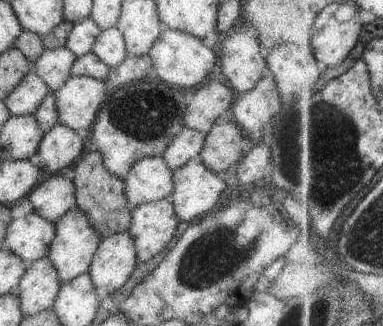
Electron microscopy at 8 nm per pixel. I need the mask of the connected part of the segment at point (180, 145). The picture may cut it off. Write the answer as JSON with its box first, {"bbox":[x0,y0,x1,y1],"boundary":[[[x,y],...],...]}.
{"bbox":[161,127,204,172],"boundary":[[[182,127],[161,154],[171,172],[186,162],[196,159],[197,154],[202,150],[203,138],[204,135],[201,132]]]}

